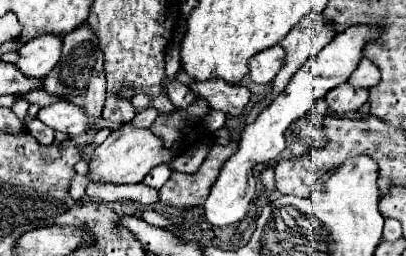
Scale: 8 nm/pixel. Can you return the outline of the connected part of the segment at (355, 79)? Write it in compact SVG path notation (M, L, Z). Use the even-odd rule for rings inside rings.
M361 59L357 69L353 71L353 75L349 77L349 85L361 87L361 89L371 89L373 85L377 85L377 81L381 81L379 69L369 59Z

